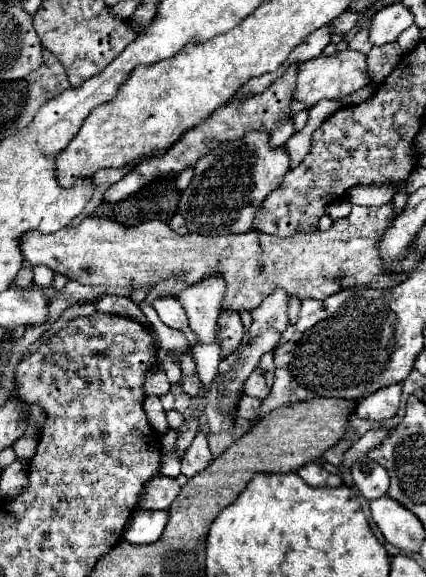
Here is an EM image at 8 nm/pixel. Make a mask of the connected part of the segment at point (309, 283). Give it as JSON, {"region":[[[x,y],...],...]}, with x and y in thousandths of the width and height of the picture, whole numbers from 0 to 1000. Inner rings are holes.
{"region":[[[925,350],[901,357],[873,357],[873,360],[826,357],[826,371],[808,381],[789,381],[775,399],[690,406],[676,412],[615,406],[606,399],[587,399],[577,406],[545,406],[545,409],[474,409],[474,406],[418,409],[394,388],[376,381],[338,381],[324,392],[286,392],[254,378],[207,374],[192,381],[188,392],[150,395],[131,406],[66,402],[61,409],[52,409],[47,430],[56,437],[56,447],[75,461],[113,461],[127,475],[150,475],[155,482],[207,496],[291,496],[291,499],[305,496],[352,506],[371,489],[390,482],[418,482],[432,485],[441,496],[451,496],[488,478],[516,478],[531,489],[531,513],[521,520],[521,537],[592,541],[648,499],[667,499],[676,506],[676,516],[704,516],[704,520],[723,520],[723,516],[765,520],[775,510],[826,496],[925,499],[953,478],[944,471],[930,471],[930,458],[911,458],[906,451],[897,451],[887,419],[901,409],[901,402],[925,388],[930,371],[934,367],[925,360]]]}

